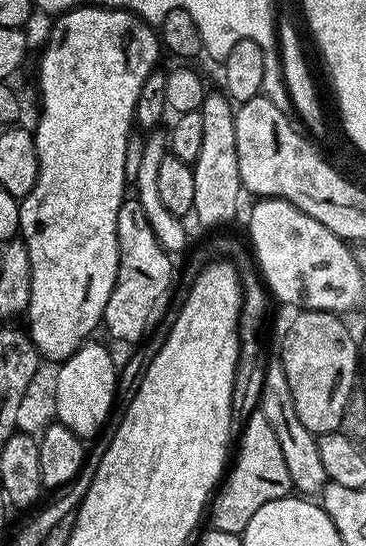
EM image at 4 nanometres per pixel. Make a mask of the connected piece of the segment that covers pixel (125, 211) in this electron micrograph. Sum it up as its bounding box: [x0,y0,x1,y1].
[102,197,174,344]

